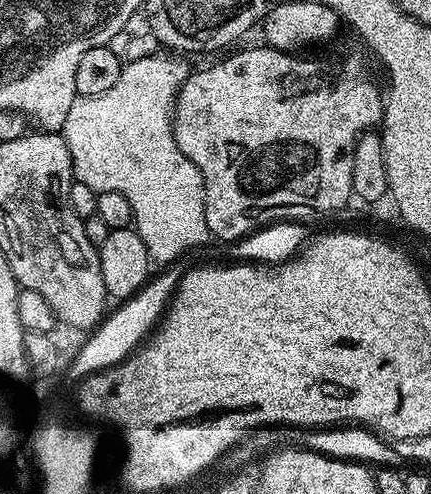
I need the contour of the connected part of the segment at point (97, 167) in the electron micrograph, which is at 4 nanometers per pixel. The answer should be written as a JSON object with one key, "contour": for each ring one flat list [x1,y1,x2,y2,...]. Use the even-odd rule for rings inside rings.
{"contour":[[158,51,147,58,127,61,121,71,121,79,117,79,105,95,76,96,61,130,71,151,74,176,84,186,113,187,127,196,135,211,134,228,145,239,152,262,159,264,160,261,163,267,178,262,182,253,209,241,203,173,179,150,175,138,175,99,189,76,189,68,179,57,182,56,171,51]]}

